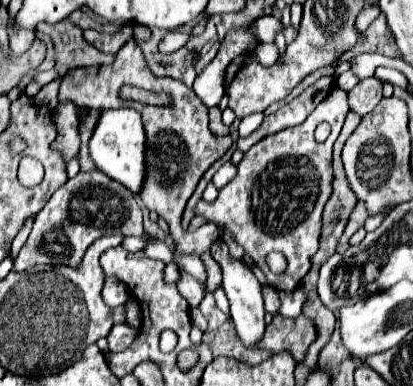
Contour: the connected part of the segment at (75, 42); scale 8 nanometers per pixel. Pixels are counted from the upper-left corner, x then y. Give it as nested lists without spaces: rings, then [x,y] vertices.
[[[69,20],[57,24],[39,24],[37,30],[51,36],[55,44],[55,60],[57,60],[55,70],[61,74],[61,78],[71,68],[105,66],[105,64],[113,64],[115,60],[115,56],[103,54],[95,50],[91,44],[87,44],[83,40],[83,30]]]

